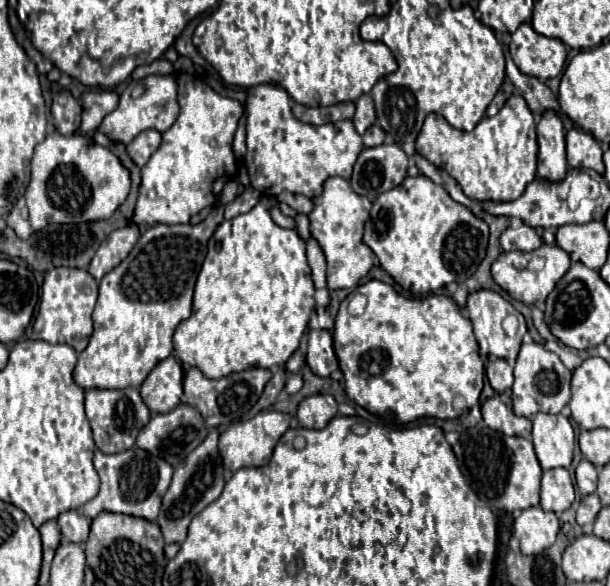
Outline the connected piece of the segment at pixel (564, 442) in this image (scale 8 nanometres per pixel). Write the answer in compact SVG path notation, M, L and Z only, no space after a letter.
M537 413L533 417L531 437L535 445L535 455L543 471L571 465L573 447L575 447L575 431L567 417L563 417L561 413L557 415Z

